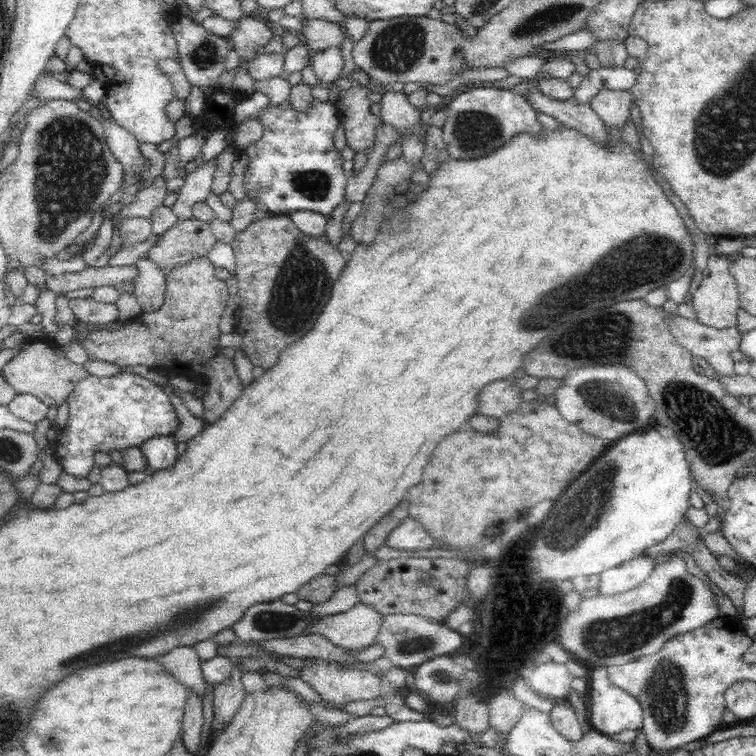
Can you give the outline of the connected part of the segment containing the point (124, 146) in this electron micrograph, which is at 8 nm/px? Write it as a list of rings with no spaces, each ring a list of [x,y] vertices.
[[[108,116],[103,117],[103,122],[110,150],[112,150],[115,159],[122,165],[122,194],[120,194],[119,201],[123,208],[128,207],[146,182],[149,160],[142,154],[141,142],[136,139],[134,133],[124,130]]]

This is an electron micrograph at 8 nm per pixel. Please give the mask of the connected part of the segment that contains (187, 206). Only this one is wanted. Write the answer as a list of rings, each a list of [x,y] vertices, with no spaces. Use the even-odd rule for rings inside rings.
[[[213,162],[203,164],[188,175],[183,175],[184,182],[179,190],[176,202],[171,207],[179,221],[193,217],[192,206],[195,202],[205,201],[210,196],[216,165]]]

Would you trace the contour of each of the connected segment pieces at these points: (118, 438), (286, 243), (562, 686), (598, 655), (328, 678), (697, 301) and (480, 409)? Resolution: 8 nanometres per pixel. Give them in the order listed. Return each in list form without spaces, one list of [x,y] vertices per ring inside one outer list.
[[[121,371],[112,376],[86,375],[67,396],[68,416],[56,440],[49,441],[50,452],[72,476],[86,477],[96,465],[98,454],[124,452],[141,447],[156,436],[173,435],[184,422],[170,394],[162,385],[140,375]]]
[[[270,215],[253,224],[231,244],[238,276],[240,320],[234,332],[242,336],[242,350],[252,364],[269,369],[282,348],[296,342],[322,312],[346,262],[338,249],[307,236],[288,215]]]
[[[562,663],[542,664],[526,675],[528,685],[548,697],[566,698],[572,689],[572,676]]]
[[[682,553],[664,555],[664,560],[654,567],[648,578],[638,586],[619,593],[588,591],[557,627],[557,639],[572,658],[589,668],[604,670],[607,666],[623,665],[640,657],[662,650],[672,638],[694,630],[697,626],[716,620],[717,601],[704,581],[688,572],[688,563]]]
[[[312,659],[312,665],[302,669],[302,679],[310,681],[312,686],[321,692],[322,696],[333,702],[354,702],[354,700],[373,700],[380,698],[381,679],[376,675],[361,670],[345,670],[336,665],[330,665],[322,659]]]
[[[709,256],[704,278],[696,291],[689,294],[687,301],[702,324],[718,330],[738,325],[739,294],[728,273],[728,263],[724,258]]]
[[[509,378],[491,382],[476,393],[473,416],[484,415],[500,419],[504,414],[511,414],[523,402],[522,391]]]

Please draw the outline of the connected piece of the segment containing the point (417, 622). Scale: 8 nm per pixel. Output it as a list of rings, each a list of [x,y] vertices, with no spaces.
[[[388,613],[379,616],[373,644],[382,648],[383,655],[394,666],[408,668],[430,659],[456,655],[463,648],[464,635],[458,629],[446,625],[444,620],[414,613]]]

